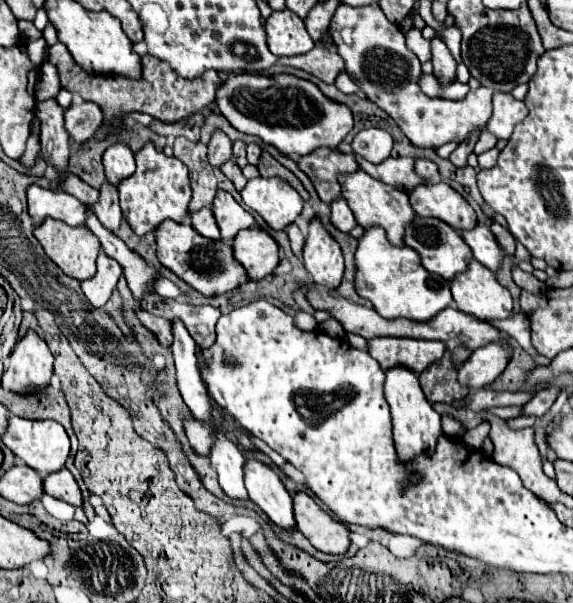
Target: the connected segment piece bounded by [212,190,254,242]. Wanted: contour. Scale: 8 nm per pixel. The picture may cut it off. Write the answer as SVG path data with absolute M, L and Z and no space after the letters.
M218 190L212 210L214 210L214 218L220 226L220 234L224 236L226 242L232 242L232 236L236 236L236 232L240 232L244 228L250 228L254 224L254 216L250 212L246 212L224 190Z

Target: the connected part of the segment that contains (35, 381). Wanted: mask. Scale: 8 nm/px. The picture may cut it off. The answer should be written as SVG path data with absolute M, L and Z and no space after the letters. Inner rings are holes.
M28 330L18 338L16 348L12 348L6 360L2 386L20 394L42 390L50 382L52 362L48 344L34 330Z

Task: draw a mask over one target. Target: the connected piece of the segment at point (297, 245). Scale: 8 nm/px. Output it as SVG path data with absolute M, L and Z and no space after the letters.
M290 224L286 228L286 232L288 232L288 238L290 238L290 244L292 244L294 254L300 256L302 254L302 246L304 246L304 234L302 234L302 230L298 228L298 224Z

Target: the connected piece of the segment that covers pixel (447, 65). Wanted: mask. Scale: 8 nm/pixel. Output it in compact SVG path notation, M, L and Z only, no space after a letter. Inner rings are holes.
M436 32L434 38L430 40L432 46L432 64L434 64L434 74L442 84L450 82L456 78L456 60L452 58L448 46L444 44L442 36Z

